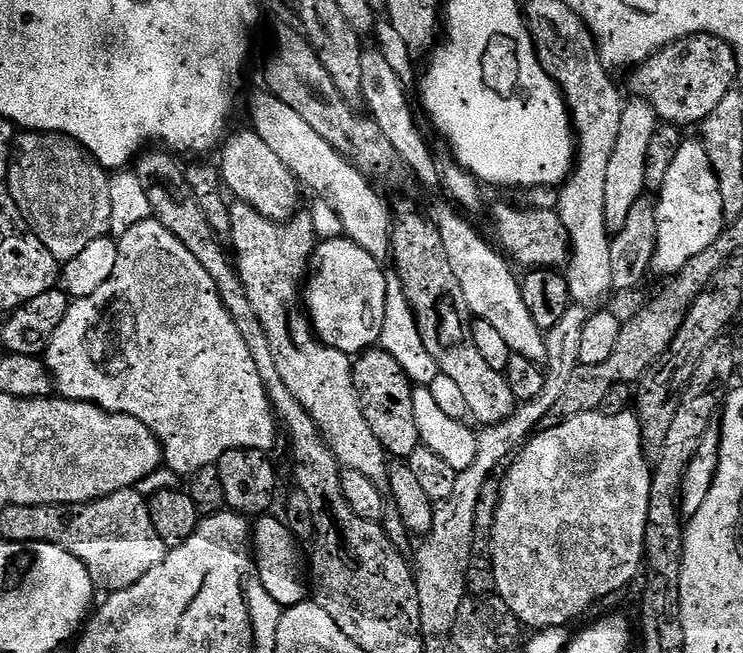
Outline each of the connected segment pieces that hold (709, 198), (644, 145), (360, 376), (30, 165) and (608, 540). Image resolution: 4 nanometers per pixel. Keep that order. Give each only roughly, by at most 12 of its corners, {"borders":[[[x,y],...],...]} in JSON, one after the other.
{"borders":[[[681,139],[655,197],[651,271],[671,278],[724,233],[699,139]],[[628,104],[606,170],[604,225],[617,234],[646,192],[656,111]],[[373,346],[352,377],[366,422],[392,458],[421,447],[414,385]],[[21,131],[8,189],[57,262],[110,232],[110,176],[77,140]],[[635,411],[537,431],[490,533],[495,595],[571,625],[645,567]]]}

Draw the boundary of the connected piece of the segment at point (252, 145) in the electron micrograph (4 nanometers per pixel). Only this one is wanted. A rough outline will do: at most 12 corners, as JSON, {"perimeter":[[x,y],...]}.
{"perimeter":[[251,127],[219,149],[223,187],[287,222],[302,185]]}

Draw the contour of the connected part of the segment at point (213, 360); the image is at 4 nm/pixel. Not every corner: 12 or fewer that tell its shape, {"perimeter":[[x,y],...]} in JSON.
{"perimeter":[[155,218],[69,303],[59,395],[180,478],[276,420],[206,266]]}

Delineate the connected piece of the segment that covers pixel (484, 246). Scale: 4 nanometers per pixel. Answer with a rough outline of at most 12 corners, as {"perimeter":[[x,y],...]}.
{"perimeter":[[453,205],[434,222],[475,319],[547,363],[511,263]]}

